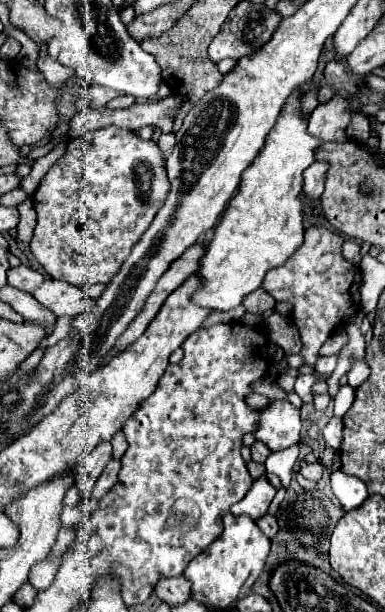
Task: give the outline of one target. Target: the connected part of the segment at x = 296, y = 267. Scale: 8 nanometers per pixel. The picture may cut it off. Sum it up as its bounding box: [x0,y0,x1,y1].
[263,226,361,366]

